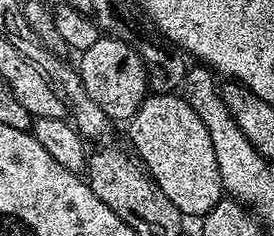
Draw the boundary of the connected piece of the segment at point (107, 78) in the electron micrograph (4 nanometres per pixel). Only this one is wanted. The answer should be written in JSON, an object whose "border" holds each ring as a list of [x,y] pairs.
{"border":[[[101,35],[94,47],[83,50],[79,54],[78,75],[86,87],[86,95],[106,111],[113,123],[127,123],[138,111],[138,107],[149,96],[148,68],[139,53],[130,48],[124,41],[116,37]]]}

